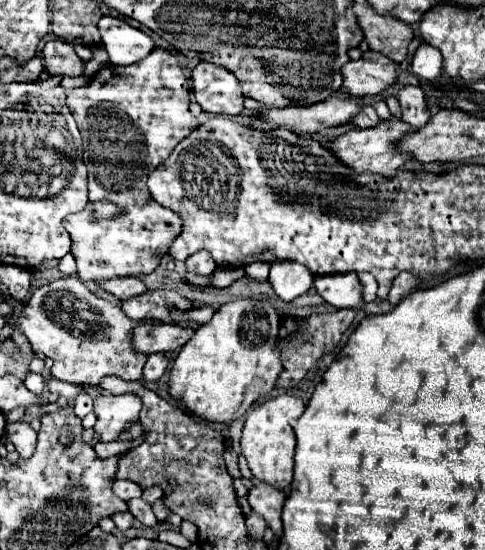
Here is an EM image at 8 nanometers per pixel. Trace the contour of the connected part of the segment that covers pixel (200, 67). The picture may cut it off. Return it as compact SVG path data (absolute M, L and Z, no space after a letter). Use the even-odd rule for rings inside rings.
M199 62L191 70L195 100L205 112L237 116L243 112L245 96L235 74L211 62Z

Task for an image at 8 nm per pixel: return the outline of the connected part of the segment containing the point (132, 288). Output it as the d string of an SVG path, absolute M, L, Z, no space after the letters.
M129 276L129 278L117 278L117 280L111 280L111 282L105 282L105 284L101 284L101 288L111 292L111 294L115 294L119 300L127 300L127 298L133 298L137 294L147 292L145 284L135 276L133 278Z

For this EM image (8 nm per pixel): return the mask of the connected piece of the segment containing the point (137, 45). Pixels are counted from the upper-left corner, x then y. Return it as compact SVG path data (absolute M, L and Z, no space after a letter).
M103 16L97 28L101 32L103 46L109 54L109 62L115 66L135 64L155 48L153 40L145 32L129 26L119 18Z

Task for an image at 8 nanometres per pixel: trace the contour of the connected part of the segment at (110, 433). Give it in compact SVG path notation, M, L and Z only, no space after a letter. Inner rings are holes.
M137 394L99 396L95 400L93 412L97 416L97 424L93 430L99 442L115 442L139 422L141 398Z

